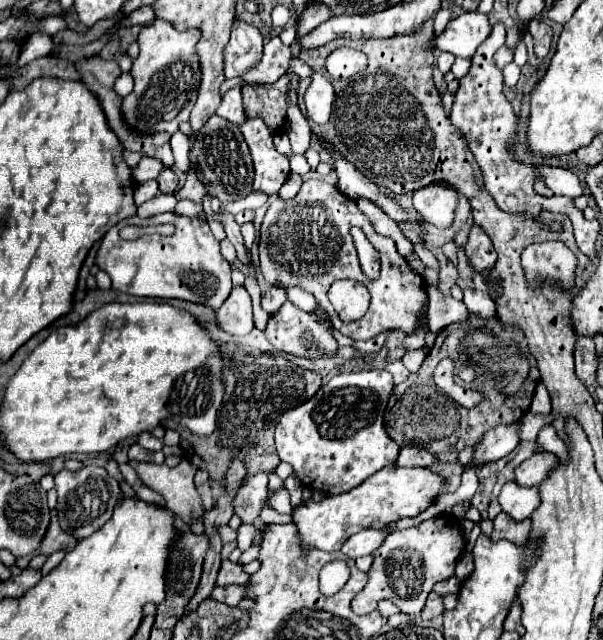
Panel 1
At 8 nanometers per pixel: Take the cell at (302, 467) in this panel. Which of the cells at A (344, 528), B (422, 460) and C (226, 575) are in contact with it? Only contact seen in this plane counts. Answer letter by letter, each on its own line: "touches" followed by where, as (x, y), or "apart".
A: touches (361, 482)
B: touches (398, 455)
C: apart

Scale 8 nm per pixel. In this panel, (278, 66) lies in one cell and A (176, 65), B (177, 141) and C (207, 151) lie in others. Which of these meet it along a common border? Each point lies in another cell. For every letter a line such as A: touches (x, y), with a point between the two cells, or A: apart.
A: apart
B: apart
C: apart

